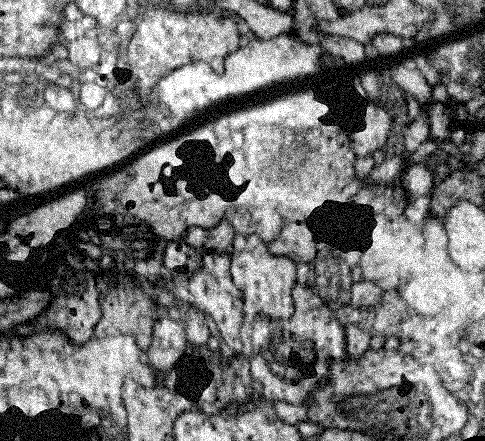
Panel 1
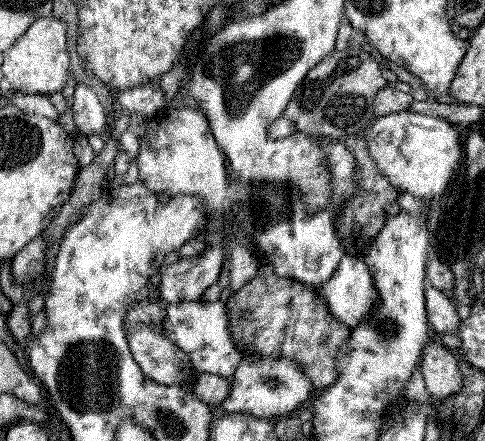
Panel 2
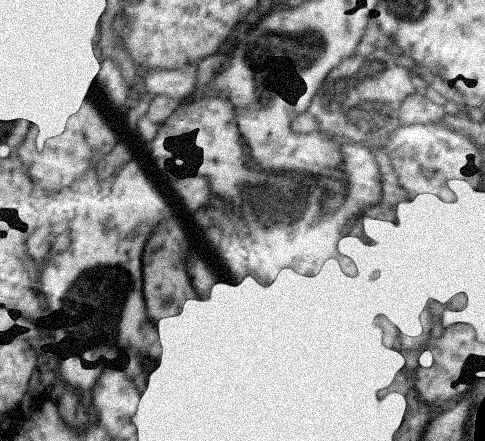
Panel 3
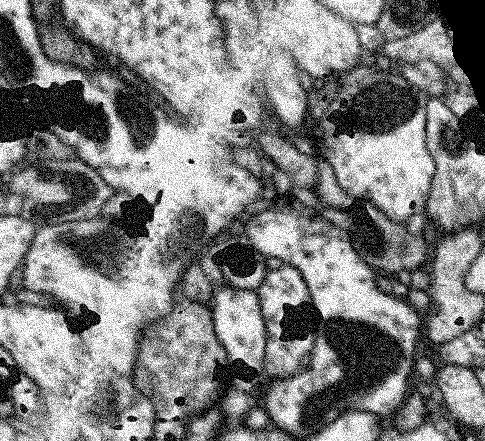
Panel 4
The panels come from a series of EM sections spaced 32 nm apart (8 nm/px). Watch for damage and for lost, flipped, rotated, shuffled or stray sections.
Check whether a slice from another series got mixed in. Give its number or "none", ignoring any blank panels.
1

